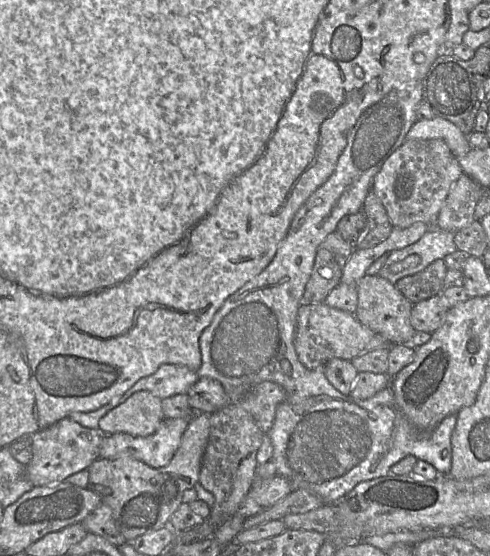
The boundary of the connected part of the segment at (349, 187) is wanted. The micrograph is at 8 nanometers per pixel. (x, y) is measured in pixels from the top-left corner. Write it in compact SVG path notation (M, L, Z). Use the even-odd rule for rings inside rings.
M416 83L391 91L362 113L348 133L347 145L333 174L297 211L271 263L232 294L201 333L199 347L202 364L197 371L184 365L162 364L155 373L141 378L123 395L113 398L106 405L90 412L74 412L69 418L83 427L98 429L99 420L134 393L149 391L160 399L187 394L201 377L215 379L223 387L252 388L264 381L272 381L285 390L286 397L277 406L273 426L266 434L273 444L272 460L277 474L285 477L293 490L304 489L320 497L324 505L335 504L359 483L391 473L391 467L408 455L432 464L440 475L448 475L452 465L451 436L457 415L447 416L430 431L417 430L397 407L391 385L370 399L361 400L344 395L328 381L323 368L306 368L300 362L294 345L298 309L303 304L305 287L311 276L319 245L328 234L336 231L344 216L362 209L369 191L373 189L375 175L386 159L404 143L407 133L417 121L416 111L422 100L422 83Z

